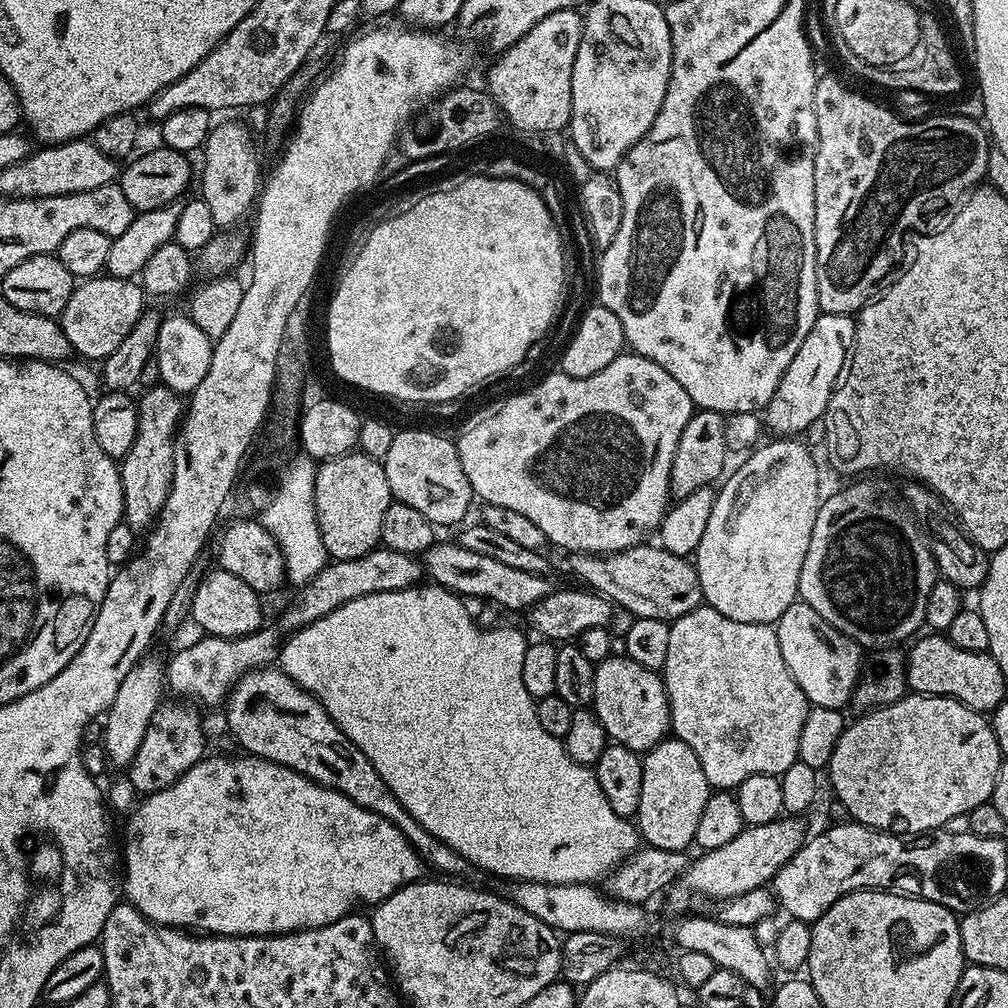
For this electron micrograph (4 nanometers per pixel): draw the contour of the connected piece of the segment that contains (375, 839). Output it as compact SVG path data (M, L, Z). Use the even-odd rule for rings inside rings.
M212 756L199 760L178 782L166 786L166 790L149 792L144 800L131 809L132 817L124 828L122 840L122 892L127 903L133 904L148 920L163 924L165 928L195 930L213 936L281 936L287 932L301 932L307 928L321 928L330 922L349 915L361 900L367 906L375 906L390 898L402 886L412 884L425 875L426 865L410 842L386 818L358 806L346 794L322 786L294 770L257 756Z

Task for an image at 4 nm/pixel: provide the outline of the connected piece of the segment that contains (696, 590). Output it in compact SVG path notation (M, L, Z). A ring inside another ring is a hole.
M652 542L635 544L621 552L569 552L566 559L569 570L580 579L577 581L583 587L611 600L617 609L625 608L632 618L658 618L671 622L679 616L690 614L690 610L701 607L704 599L695 563L691 559L670 554Z

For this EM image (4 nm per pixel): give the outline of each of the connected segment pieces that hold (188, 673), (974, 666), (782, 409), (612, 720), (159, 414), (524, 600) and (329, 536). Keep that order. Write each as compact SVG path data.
M269 626L261 627L259 632L245 636L201 635L201 640L180 648L166 664L166 688L169 693L177 692L177 697L187 698L197 705L220 704L228 699L228 693L247 672L256 668L267 668L280 653L282 636Z
M921 635L915 641L917 644L906 652L907 687L921 696L949 696L970 706L975 712L991 714L1006 699L1006 682L998 662L994 662L988 652L958 650L947 635L927 635Z
M820 312L810 334L802 338L798 354L790 358L790 366L782 374L776 387L774 398L770 398L768 407L763 409L762 420L776 438L796 438L807 433L808 427L815 420L824 419L824 411L836 385L842 379L846 361L850 356L852 343L856 340L856 320L851 315Z
M613 654L596 665L594 698L591 702L602 722L609 741L626 746L641 754L669 735L672 719L668 713L668 695L660 672L638 666L629 656Z
M165 386L149 387L141 396L138 396L134 446L130 446L130 450L119 465L124 495L122 520L132 529L151 529L164 509L174 478L174 442L185 411L186 404L181 393Z
M458 542L432 544L422 553L422 563L427 579L433 585L455 592L461 598L473 596L476 600L489 600L500 608L509 608L512 612L523 613L525 610L542 602L550 591L548 576L526 574L526 570L517 570L515 566L506 566L490 558L487 554L477 554L475 550L466 550Z
M359 450L325 460L316 468L314 510L322 542L332 560L362 558L380 544L382 517L394 502L383 463Z

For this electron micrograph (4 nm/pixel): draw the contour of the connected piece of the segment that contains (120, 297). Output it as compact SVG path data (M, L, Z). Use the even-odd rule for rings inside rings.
M101 274L84 278L73 287L70 302L66 302L58 317L68 339L69 349L80 356L89 356L96 362L103 361L118 346L122 338L134 330L134 322L146 311L146 293L135 279Z

